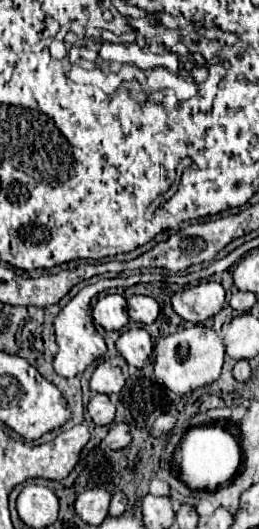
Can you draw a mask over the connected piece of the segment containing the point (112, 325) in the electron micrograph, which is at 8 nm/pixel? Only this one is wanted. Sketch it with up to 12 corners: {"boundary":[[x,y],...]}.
{"boundary":[[121,294],[101,296],[93,320],[107,332],[127,326],[127,302]]}

